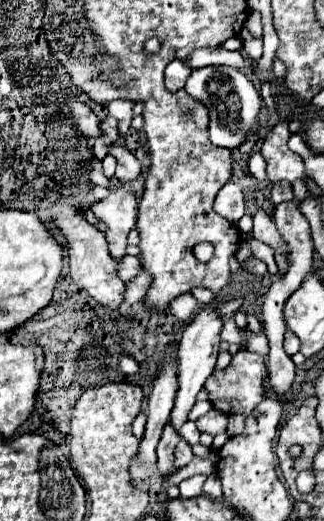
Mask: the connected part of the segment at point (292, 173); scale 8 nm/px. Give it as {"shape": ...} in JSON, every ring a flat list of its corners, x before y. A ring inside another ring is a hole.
{"shape":[[291,116,283,118,277,126,273,126,273,130,267,134,261,148,261,153,267,163,266,174,271,182,279,182,279,180,287,180,293,186,295,198,301,202,307,194,307,186,303,182,303,160,299,154,291,152,287,148,287,140,291,136,289,132,289,120]]}

